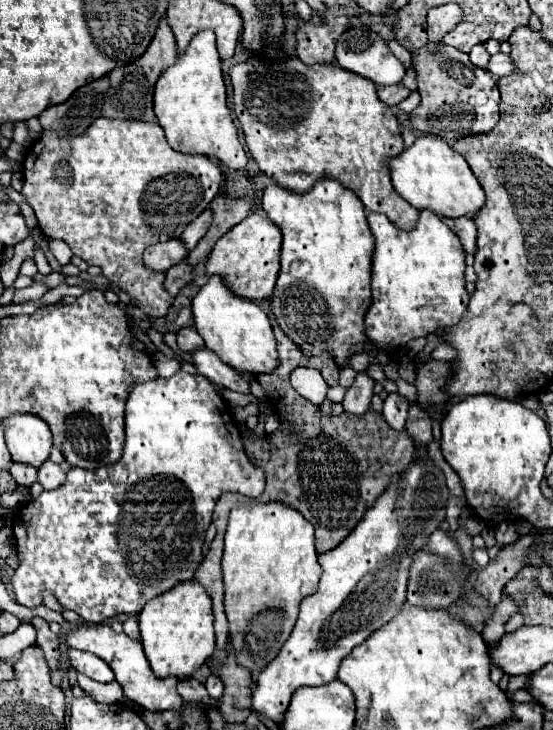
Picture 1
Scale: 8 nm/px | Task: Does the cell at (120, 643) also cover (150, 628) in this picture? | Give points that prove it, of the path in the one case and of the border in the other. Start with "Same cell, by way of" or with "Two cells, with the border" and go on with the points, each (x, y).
Two cells, with the border (140, 640), (153, 674), (160, 679), (170, 677), (178, 679)

